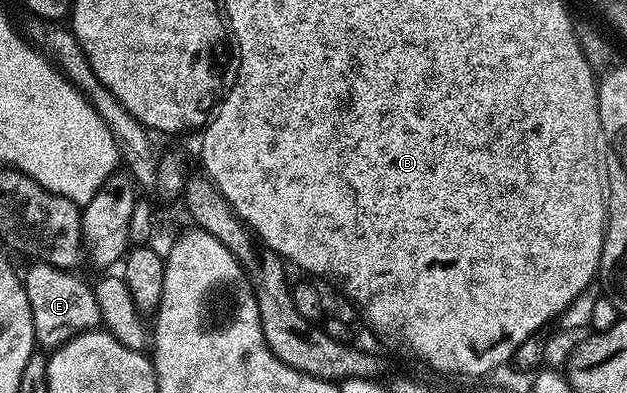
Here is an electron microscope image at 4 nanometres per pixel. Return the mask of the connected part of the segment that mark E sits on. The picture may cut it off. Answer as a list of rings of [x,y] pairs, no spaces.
[[[35,262],[22,275],[23,287],[29,296],[29,308],[33,312],[35,340],[40,347],[58,348],[70,338],[96,329],[100,325],[99,309],[94,289],[67,268],[51,266],[47,262]]]

